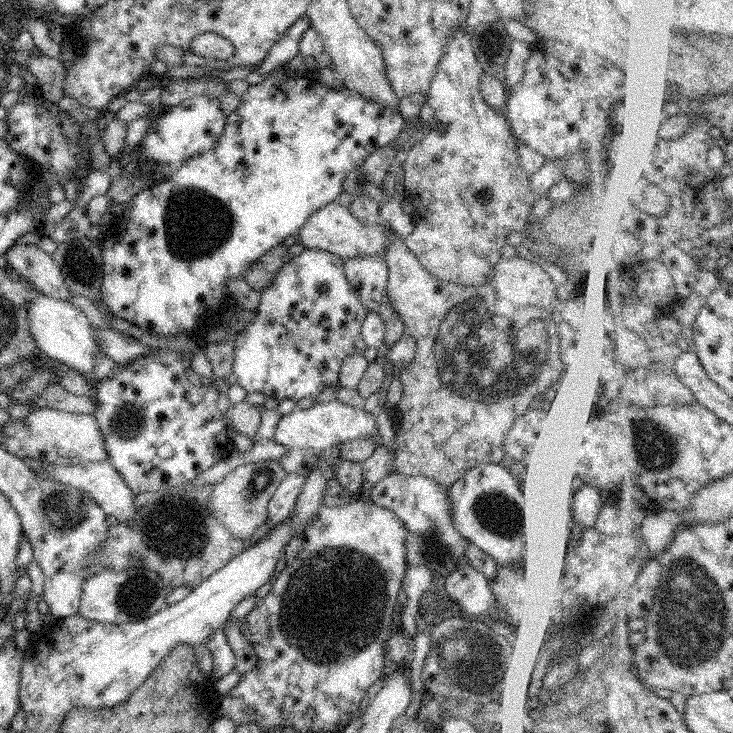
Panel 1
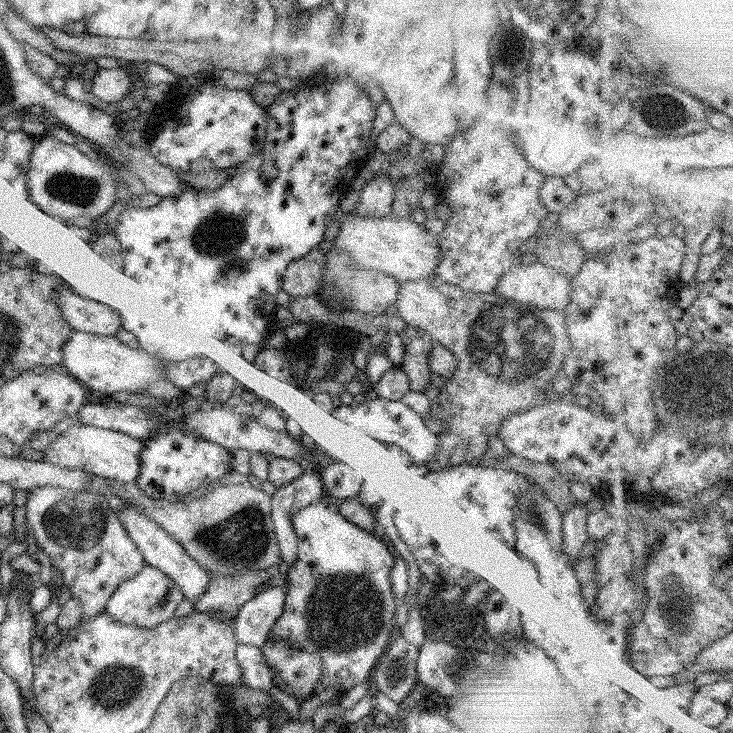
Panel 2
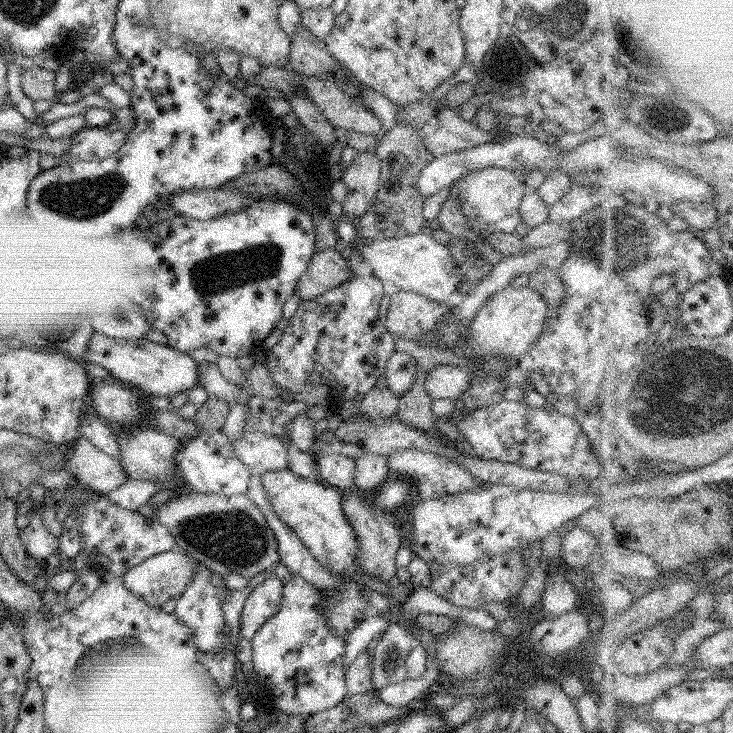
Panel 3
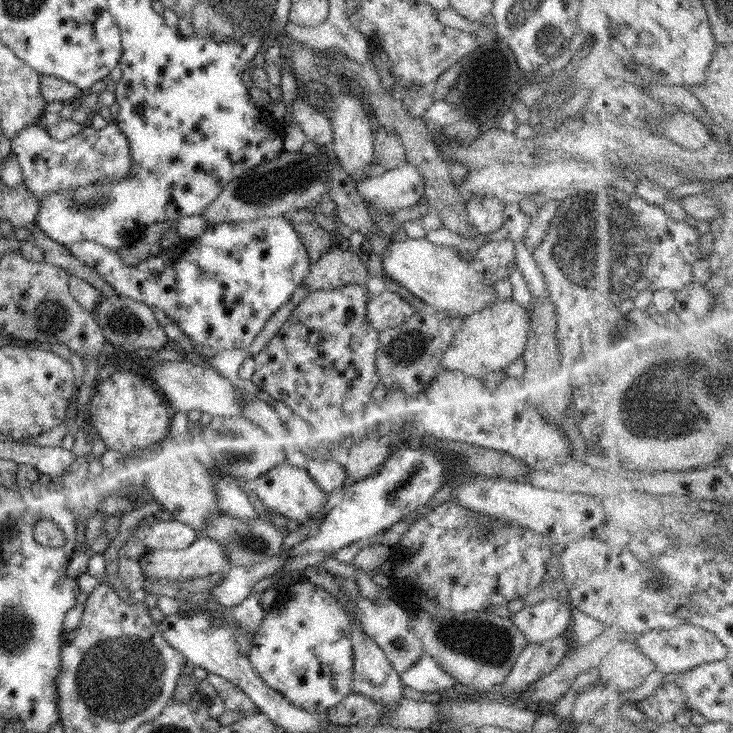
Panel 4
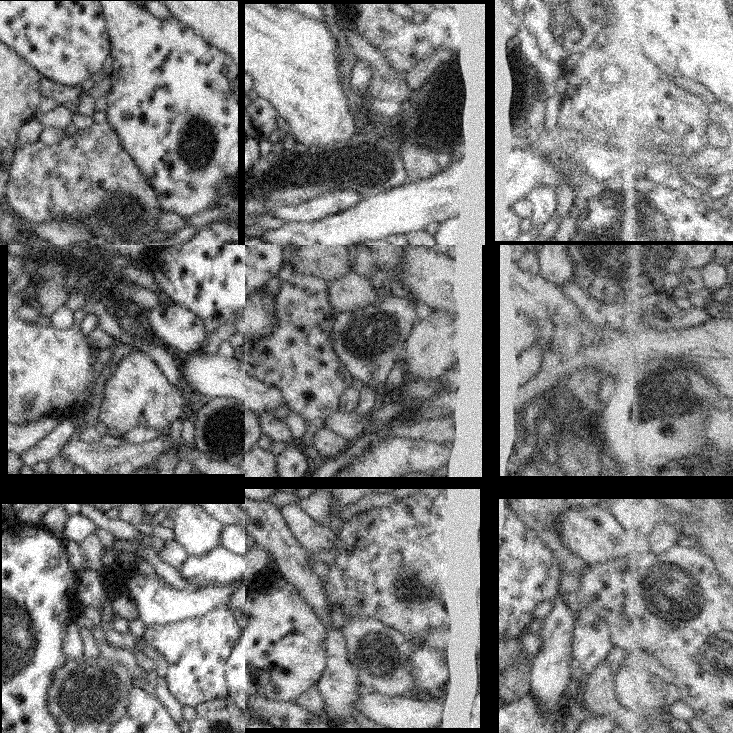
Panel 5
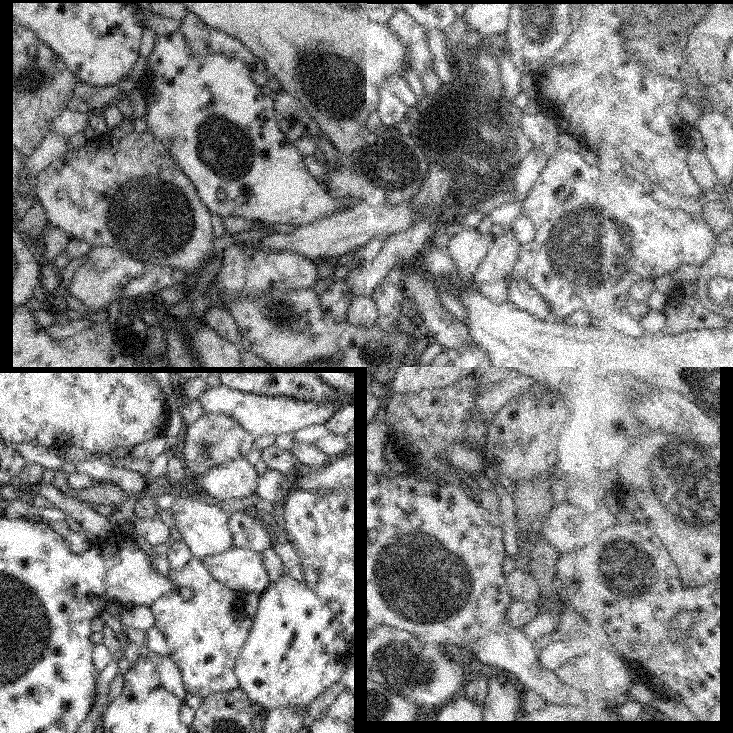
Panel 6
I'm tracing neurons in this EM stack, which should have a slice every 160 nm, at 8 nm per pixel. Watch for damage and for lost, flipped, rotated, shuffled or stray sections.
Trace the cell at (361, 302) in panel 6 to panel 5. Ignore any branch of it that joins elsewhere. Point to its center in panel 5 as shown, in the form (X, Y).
(354, 292)

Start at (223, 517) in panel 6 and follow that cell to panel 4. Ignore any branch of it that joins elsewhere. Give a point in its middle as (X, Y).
(179, 483)

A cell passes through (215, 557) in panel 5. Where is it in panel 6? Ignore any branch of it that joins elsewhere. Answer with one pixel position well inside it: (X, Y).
(241, 571)

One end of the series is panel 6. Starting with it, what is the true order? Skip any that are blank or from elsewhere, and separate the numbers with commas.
6, 5, 4, 3, 2, 1

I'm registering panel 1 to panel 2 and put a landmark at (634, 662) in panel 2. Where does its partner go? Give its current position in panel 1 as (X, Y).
(635, 669)

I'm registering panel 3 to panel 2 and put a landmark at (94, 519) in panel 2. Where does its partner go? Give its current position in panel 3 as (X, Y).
(95, 510)

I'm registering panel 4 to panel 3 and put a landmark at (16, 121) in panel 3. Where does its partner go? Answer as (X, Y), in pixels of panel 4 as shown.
(10, 123)

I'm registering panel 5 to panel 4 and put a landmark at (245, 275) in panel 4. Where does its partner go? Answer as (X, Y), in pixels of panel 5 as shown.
(238, 258)

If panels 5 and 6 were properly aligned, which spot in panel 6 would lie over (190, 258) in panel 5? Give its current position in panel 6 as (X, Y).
(214, 275)

